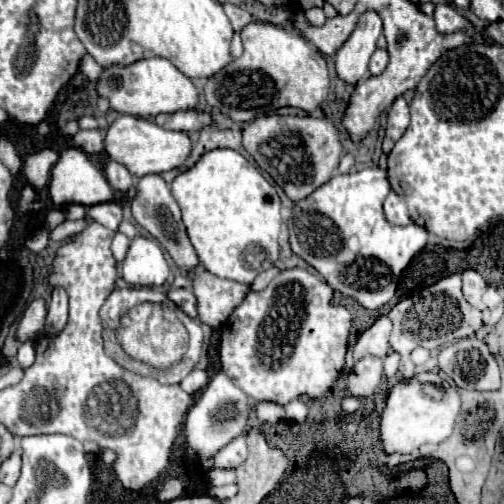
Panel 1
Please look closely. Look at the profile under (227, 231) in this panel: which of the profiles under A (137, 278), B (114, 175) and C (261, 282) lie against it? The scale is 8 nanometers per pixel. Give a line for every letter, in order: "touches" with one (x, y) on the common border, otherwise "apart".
A: apart
B: apart
C: touches (259, 273)

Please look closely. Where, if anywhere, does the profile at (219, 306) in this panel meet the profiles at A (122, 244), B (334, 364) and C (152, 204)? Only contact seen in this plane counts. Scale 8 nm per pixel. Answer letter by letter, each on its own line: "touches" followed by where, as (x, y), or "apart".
A: apart
B: touches (234, 309)
C: touches (193, 268)

